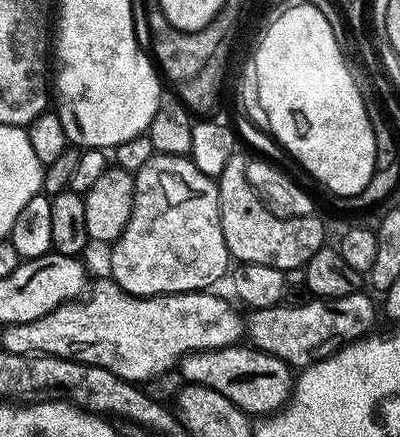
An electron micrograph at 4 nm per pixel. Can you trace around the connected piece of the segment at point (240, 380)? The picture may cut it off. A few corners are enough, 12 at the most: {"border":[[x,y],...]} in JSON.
{"border":[[246,343],[187,353],[183,382],[258,419],[291,400],[291,366]]}

